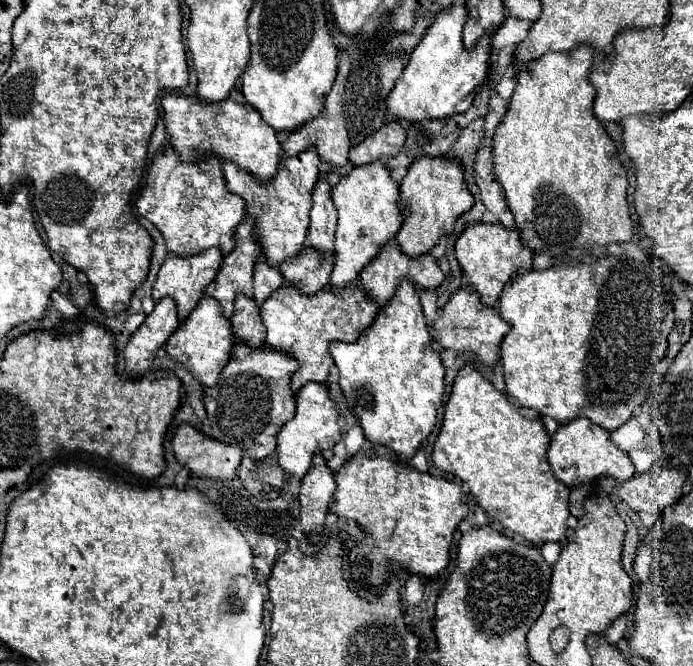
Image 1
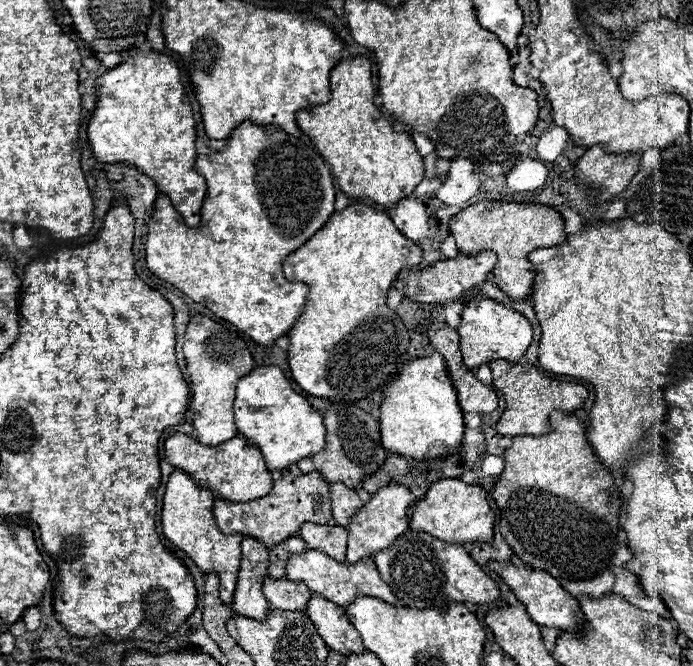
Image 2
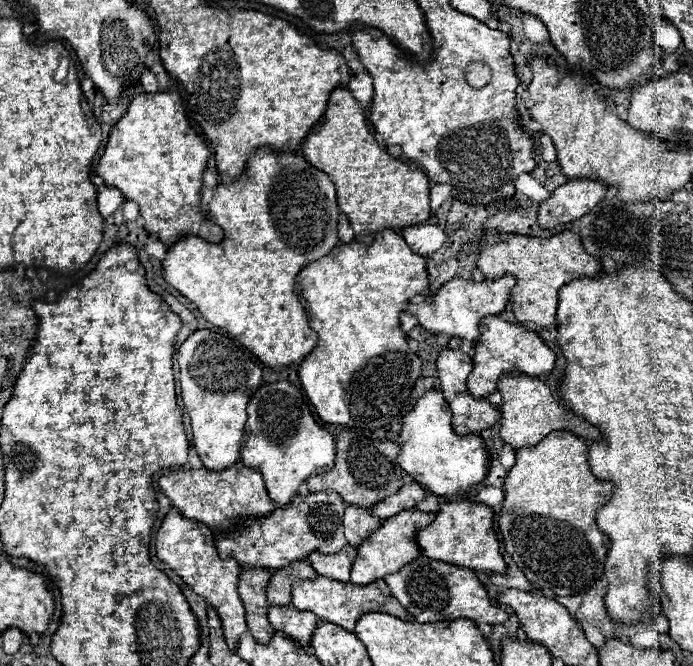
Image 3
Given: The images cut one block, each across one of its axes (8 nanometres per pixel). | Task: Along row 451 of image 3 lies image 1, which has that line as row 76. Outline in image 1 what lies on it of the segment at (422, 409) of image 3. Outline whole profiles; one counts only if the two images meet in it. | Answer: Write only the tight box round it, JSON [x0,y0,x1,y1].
[388,6,492,126]

